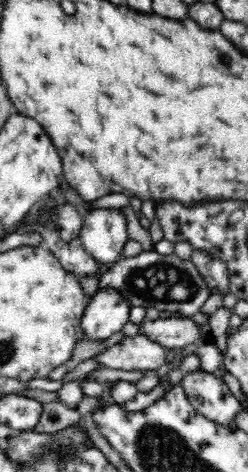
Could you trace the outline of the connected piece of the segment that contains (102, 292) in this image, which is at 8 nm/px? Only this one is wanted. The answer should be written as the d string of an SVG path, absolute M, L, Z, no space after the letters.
M112 286L99 287L90 296L80 323L86 339L106 340L116 331L124 329L124 325L130 321L130 309L132 304L122 292Z

